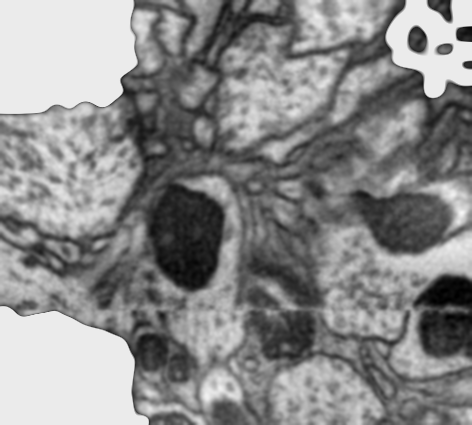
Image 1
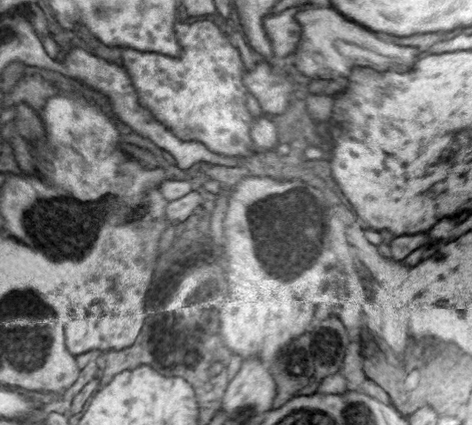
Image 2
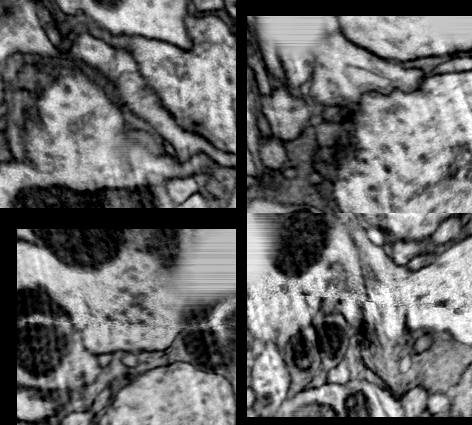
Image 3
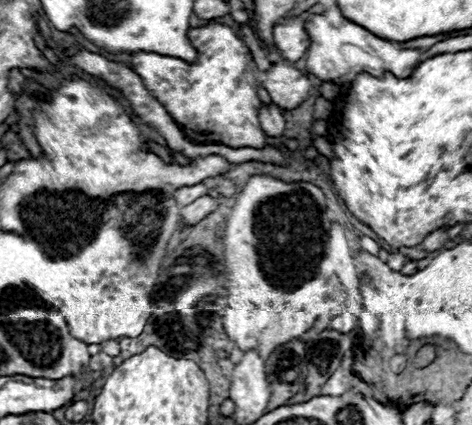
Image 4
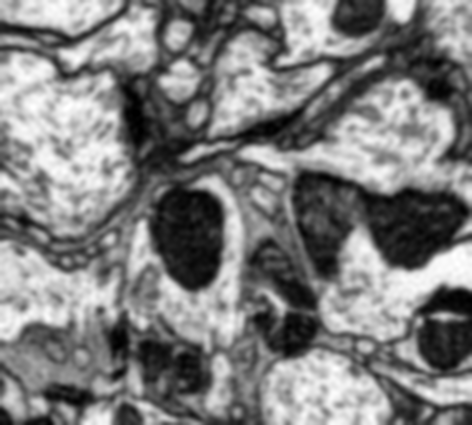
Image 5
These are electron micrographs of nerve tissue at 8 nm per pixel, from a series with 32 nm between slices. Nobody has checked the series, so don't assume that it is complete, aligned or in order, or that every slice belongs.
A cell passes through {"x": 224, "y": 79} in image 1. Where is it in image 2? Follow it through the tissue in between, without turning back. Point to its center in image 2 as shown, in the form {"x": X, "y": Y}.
{"x": 203, "y": 97}

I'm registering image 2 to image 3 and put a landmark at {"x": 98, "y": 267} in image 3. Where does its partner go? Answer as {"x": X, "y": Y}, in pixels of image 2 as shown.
{"x": 81, "y": 256}

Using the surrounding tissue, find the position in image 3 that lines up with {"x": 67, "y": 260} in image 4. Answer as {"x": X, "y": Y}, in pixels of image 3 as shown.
{"x": 84, "y": 269}

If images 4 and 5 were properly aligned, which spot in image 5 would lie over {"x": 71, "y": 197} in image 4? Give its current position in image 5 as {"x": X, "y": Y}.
{"x": 411, "y": 201}

